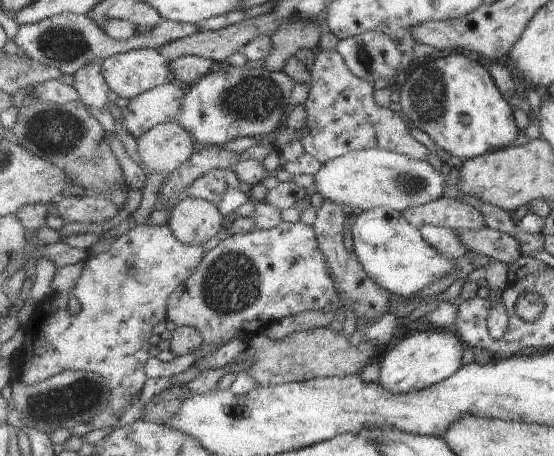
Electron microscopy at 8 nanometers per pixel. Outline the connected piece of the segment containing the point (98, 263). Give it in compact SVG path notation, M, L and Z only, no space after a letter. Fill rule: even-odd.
M169 224L160 226L138 225L131 228L125 235L116 239L108 251L92 254L86 260L86 268L80 280L76 282L76 288L72 290L72 296L81 305L80 312L71 314L68 310L68 298L66 296L52 296L48 294L41 303L37 304L32 317L22 326L20 344L22 349L21 381L26 384L36 384L45 381L67 370L92 371L102 375L110 390L112 398L108 408L91 422L95 428L110 428L120 424L122 412L128 408L133 399L138 399L142 394L144 384L148 382L145 371L150 356L150 336L154 326L167 320L167 301L172 297L180 285L192 278L200 263L203 262L204 248L184 244L172 234Z

